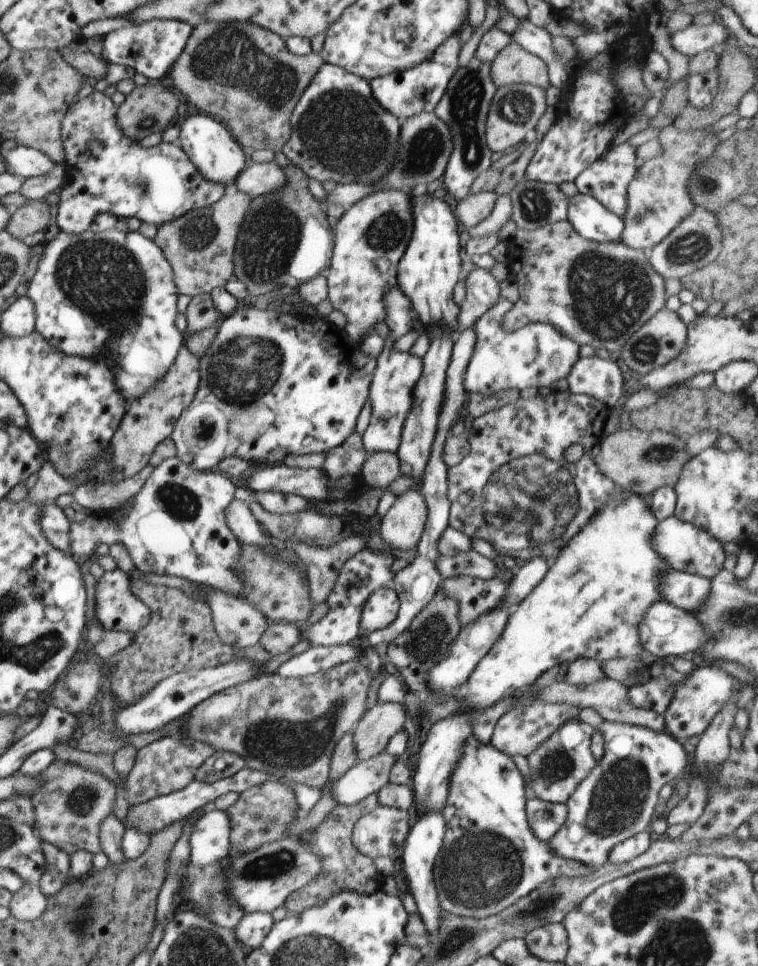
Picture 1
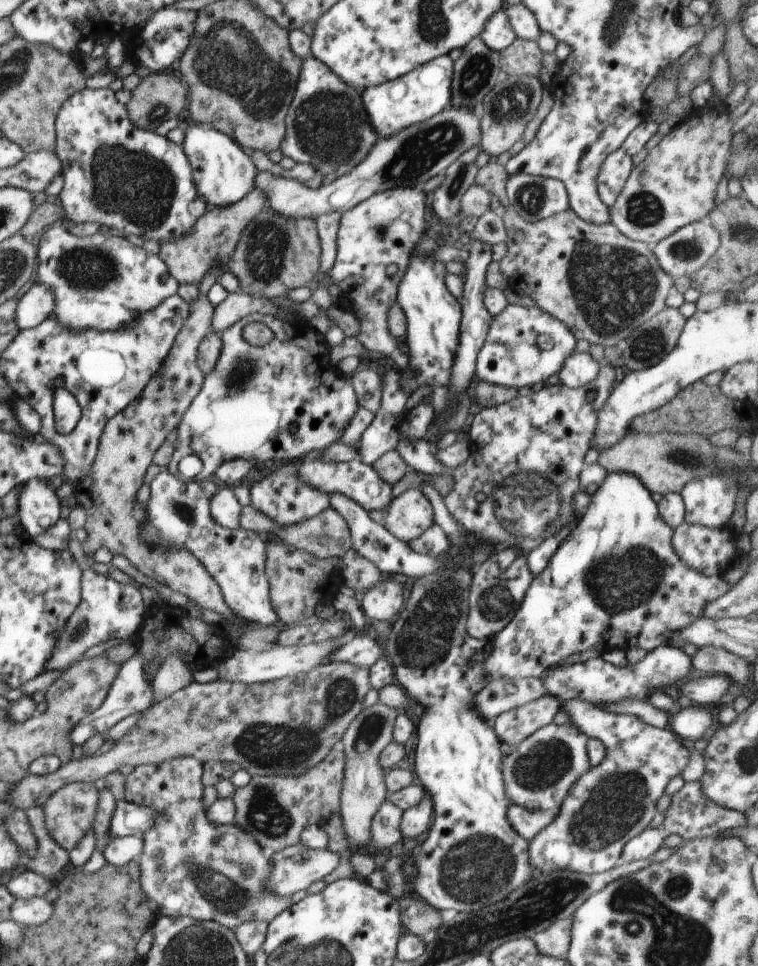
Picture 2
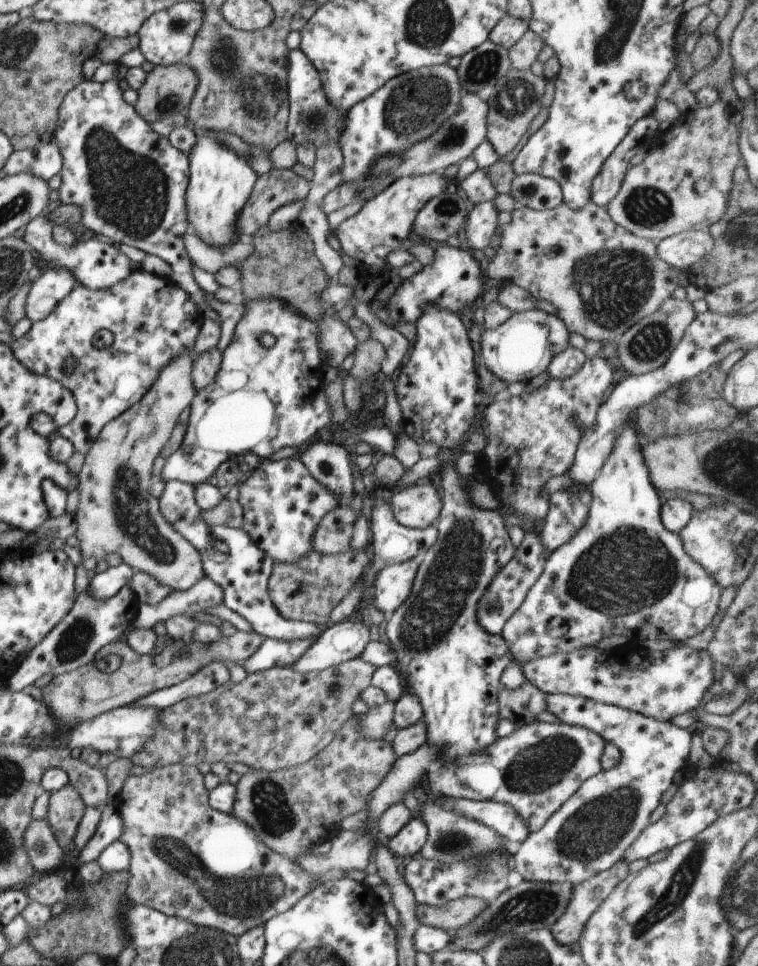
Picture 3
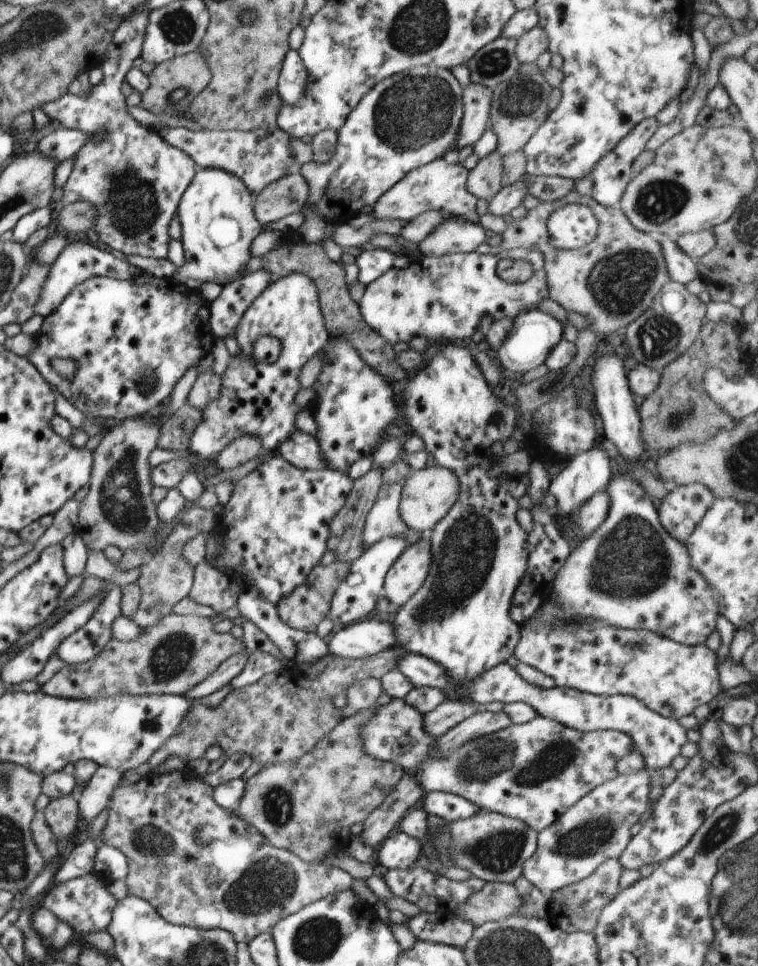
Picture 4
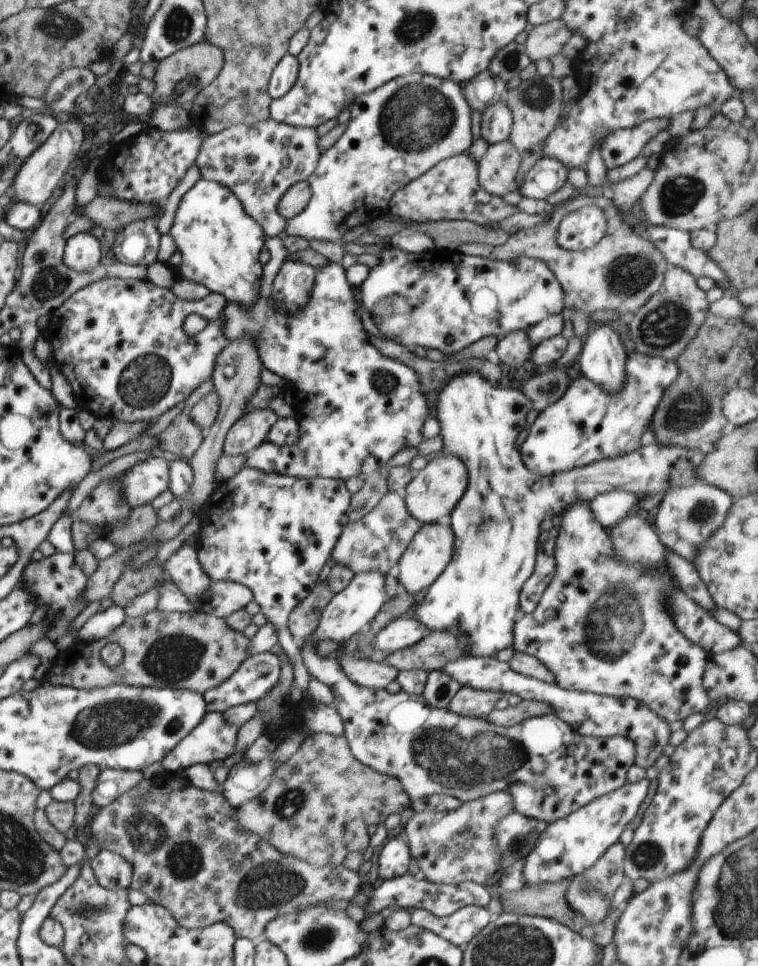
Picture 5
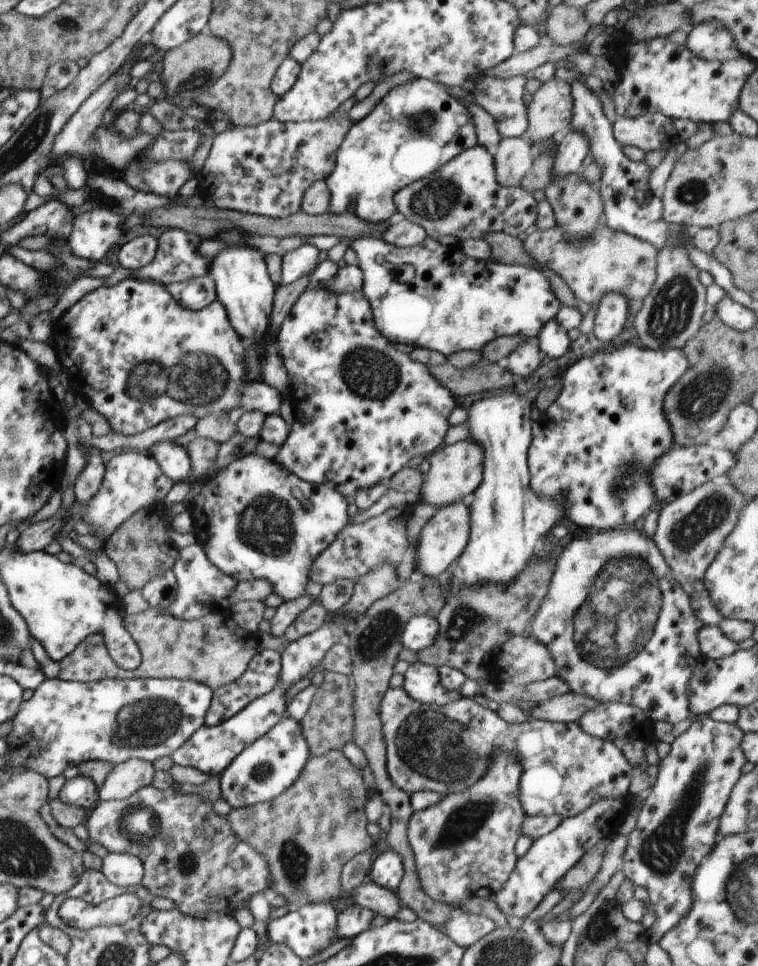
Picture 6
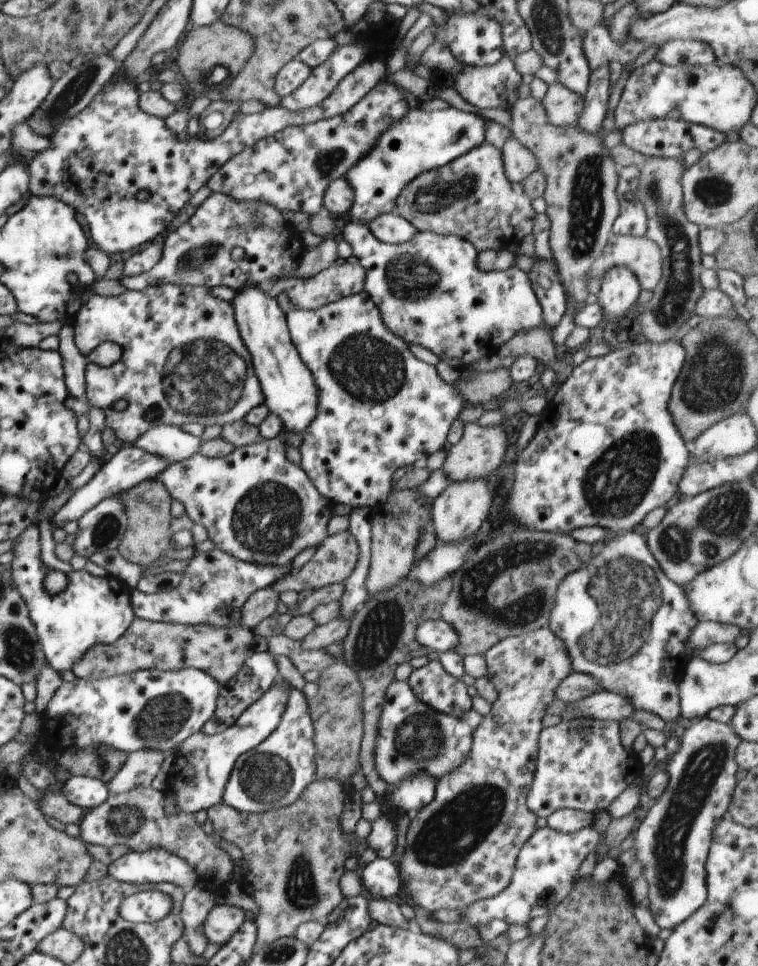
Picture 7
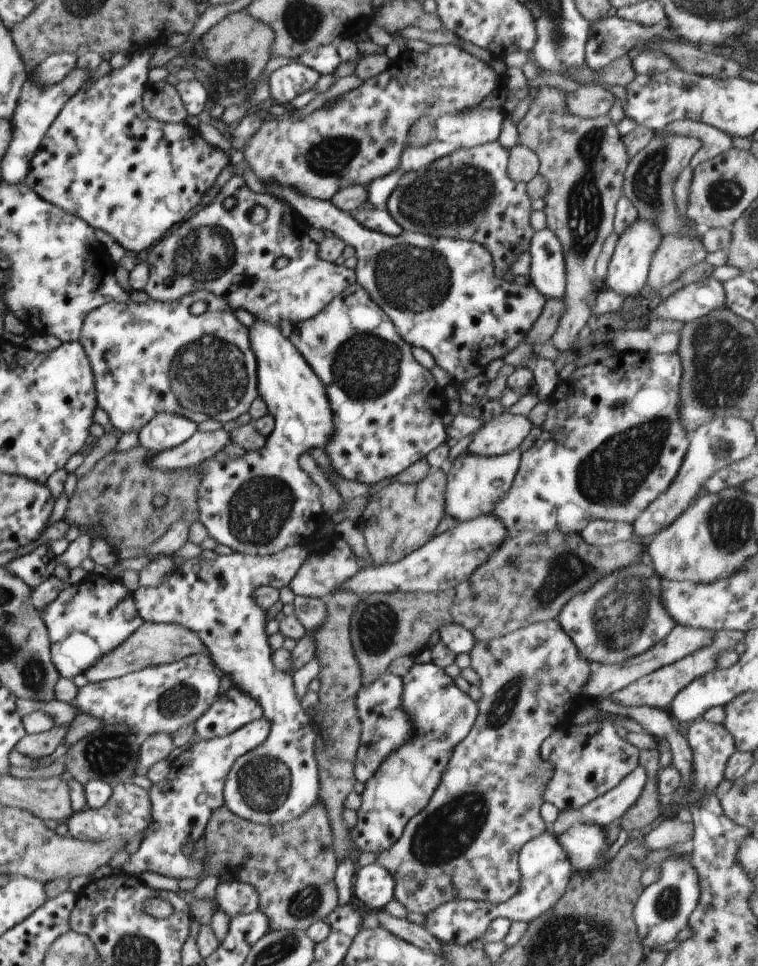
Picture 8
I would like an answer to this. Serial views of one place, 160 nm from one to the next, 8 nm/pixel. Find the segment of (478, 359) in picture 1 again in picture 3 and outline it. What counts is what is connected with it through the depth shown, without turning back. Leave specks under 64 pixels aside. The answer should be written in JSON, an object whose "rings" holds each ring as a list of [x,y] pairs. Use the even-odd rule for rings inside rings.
{"rings":[[[540,309],[512,312],[512,316],[498,328],[484,332],[481,336],[480,354],[484,356],[488,370],[506,384],[521,380],[530,383],[535,376],[547,370],[554,355],[570,346],[569,333],[566,325],[556,315]]]}

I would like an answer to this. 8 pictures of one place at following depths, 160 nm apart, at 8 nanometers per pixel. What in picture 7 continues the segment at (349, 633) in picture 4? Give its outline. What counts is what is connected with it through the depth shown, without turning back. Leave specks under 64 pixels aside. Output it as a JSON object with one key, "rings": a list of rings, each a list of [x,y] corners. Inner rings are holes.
{"rings":[[[438,618],[424,621],[416,629],[416,640],[430,651],[443,653],[455,650],[459,636],[453,626]]]}

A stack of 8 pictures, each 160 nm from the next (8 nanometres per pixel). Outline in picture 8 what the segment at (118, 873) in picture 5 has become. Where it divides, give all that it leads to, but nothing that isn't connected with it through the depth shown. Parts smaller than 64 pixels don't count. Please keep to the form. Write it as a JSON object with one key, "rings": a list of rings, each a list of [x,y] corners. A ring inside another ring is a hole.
{"rings":[[[262,716],[236,732],[192,745],[169,763],[168,776],[148,789],[151,800],[151,821],[143,830],[143,839],[137,852],[120,868],[121,874],[138,876],[143,872],[156,872],[162,876],[187,879],[204,878],[203,860],[186,856],[184,847],[201,843],[211,814],[225,804],[223,788],[235,760],[254,750],[266,740],[269,720]]]}

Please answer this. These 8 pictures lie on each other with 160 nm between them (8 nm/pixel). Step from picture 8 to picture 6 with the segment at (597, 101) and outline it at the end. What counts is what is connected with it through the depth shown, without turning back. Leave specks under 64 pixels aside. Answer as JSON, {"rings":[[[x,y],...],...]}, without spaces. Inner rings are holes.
{"rings":[[[552,77],[542,83],[527,107],[529,125],[525,138],[539,145],[561,136],[571,126],[572,109],[569,82]]]}

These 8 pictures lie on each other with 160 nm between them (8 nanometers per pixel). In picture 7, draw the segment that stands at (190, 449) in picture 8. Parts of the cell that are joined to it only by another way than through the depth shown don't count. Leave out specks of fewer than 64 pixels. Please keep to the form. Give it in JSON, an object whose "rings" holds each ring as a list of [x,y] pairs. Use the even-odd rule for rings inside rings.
{"rings":[[[119,444],[118,452],[100,467],[100,470],[93,476],[93,479],[76,490],[75,494],[66,504],[56,514],[52,515],[52,522],[55,526],[53,530],[63,527],[63,524],[68,522],[68,520],[78,521],[83,514],[86,514],[86,512],[94,508],[94,506],[105,498],[114,497],[122,491],[131,489],[142,481],[158,478],[159,474],[163,473],[170,465],[171,462],[162,455],[149,453],[135,444]]]}

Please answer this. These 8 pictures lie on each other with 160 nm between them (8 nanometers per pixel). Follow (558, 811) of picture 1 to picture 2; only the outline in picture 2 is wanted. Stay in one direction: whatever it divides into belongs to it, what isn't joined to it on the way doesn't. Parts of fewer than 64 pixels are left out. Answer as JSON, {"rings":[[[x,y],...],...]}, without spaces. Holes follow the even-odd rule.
{"rings":[[[514,803],[507,808],[507,817],[511,825],[527,841],[531,841],[543,828],[546,828],[555,816],[556,812],[553,811],[532,811]]]}

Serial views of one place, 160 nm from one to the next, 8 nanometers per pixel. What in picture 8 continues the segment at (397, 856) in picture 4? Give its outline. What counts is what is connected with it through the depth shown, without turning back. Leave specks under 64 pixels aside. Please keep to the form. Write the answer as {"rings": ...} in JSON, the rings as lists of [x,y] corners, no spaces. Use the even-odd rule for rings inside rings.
{"rings":[[[377,862],[359,867],[354,873],[353,893],[358,901],[374,912],[383,910],[393,899],[395,882],[393,876]]]}

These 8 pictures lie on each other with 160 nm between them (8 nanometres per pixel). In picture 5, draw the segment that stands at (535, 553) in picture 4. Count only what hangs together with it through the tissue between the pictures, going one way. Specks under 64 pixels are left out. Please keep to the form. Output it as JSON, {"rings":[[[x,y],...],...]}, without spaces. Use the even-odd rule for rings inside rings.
{"rings":[[[542,531],[537,542],[537,555],[533,573],[526,579],[519,596],[520,613],[523,616],[536,610],[545,588],[555,573],[555,546],[559,532]]]}

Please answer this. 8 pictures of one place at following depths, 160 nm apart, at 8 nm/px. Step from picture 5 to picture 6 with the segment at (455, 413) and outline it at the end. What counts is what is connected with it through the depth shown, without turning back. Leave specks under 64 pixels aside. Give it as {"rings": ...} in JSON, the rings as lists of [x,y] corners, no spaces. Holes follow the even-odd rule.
{"rings":[[[507,393],[493,397],[485,396],[482,400],[473,403],[468,411],[467,423],[470,429],[470,439],[481,444],[485,450],[483,462],[483,479],[475,490],[476,496],[469,506],[471,516],[471,531],[468,544],[463,553],[454,563],[452,572],[454,575],[454,588],[451,595],[458,595],[464,587],[476,588],[484,583],[482,578],[488,578],[490,582],[511,583],[522,572],[524,564],[537,553],[540,540],[546,538],[552,527],[565,518],[565,503],[559,497],[544,497],[540,499],[531,490],[530,473],[527,465],[527,452],[532,440],[532,420],[530,411],[534,404],[525,397],[516,393]],[[673,442],[673,448],[653,464],[649,479],[658,502],[665,501],[666,498],[679,497],[708,481],[727,475],[736,463],[737,458],[732,451],[715,449],[709,444],[684,447]]]}

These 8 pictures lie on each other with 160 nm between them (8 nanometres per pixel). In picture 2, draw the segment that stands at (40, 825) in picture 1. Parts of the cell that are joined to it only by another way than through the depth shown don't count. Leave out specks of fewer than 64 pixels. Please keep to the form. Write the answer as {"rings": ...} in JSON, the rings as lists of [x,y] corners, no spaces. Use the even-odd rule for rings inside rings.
{"rings":[[[75,782],[59,788],[52,796],[49,796],[49,799],[42,806],[45,814],[45,825],[50,836],[64,850],[70,852],[84,834],[92,830],[98,803],[98,784]]]}

